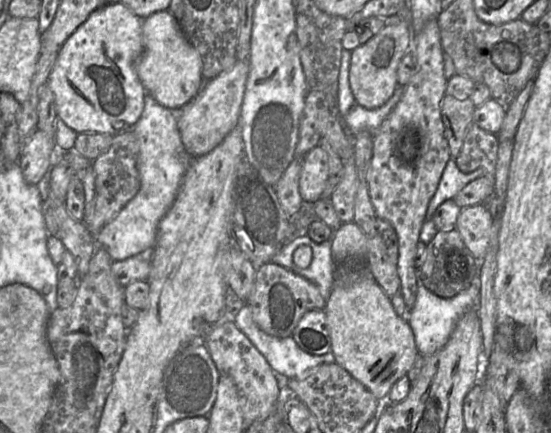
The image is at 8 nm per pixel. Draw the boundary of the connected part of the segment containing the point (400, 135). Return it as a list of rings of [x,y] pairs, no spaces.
[[[436,18],[430,19],[415,35],[411,49],[416,56],[416,71],[404,86],[403,94],[397,105],[385,118],[379,129],[374,132],[373,156],[367,175],[369,196],[377,218],[388,222],[397,233],[399,242],[397,270],[400,278],[400,292],[409,310],[414,306],[417,296],[414,256],[420,241],[420,232],[426,221],[428,204],[437,190],[447,162],[451,159],[440,107],[446,94],[447,79],[444,76],[444,52]]]

